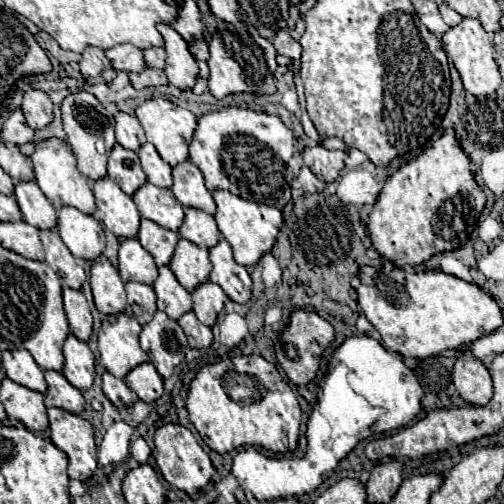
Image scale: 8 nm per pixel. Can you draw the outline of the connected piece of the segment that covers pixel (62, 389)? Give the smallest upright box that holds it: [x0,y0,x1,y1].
[45,371,85,415]

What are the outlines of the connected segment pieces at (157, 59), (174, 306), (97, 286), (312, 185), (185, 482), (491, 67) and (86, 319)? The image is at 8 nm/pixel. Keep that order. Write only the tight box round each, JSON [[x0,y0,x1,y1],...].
[[143,47,165,69],[153,267,193,321],[91,255,127,315],[299,167,325,193],[155,423,215,495],[443,17,501,97],[63,289,93,341]]

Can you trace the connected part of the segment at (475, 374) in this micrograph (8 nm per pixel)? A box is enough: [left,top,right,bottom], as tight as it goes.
[453,357,493,405]

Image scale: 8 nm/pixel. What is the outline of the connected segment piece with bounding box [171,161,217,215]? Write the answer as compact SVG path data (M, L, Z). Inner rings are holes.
M185 161L177 167L173 167L173 187L171 187L171 191L175 193L175 199L183 207L195 207L195 209L201 209L205 213L215 215L217 205L213 201L213 195L205 187L201 171L191 161Z

